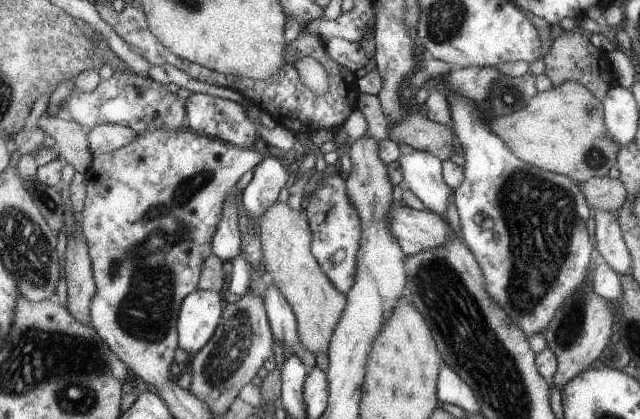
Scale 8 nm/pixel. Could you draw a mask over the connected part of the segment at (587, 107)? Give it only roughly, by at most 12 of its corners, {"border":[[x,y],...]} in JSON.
{"border":[[571,80],[487,123],[523,162],[575,182],[620,147]]}

